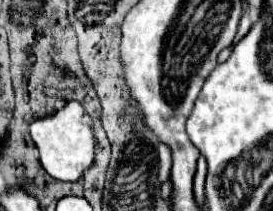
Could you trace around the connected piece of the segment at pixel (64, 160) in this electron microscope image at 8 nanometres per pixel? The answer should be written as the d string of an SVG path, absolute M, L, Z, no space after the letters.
M76 100L66 102L66 106L52 116L32 122L30 136L34 138L34 144L40 150L42 168L56 180L76 182L82 178L84 170L88 170L94 162L94 154L96 154L94 130L88 124L88 118L86 118L82 104L78 104Z

